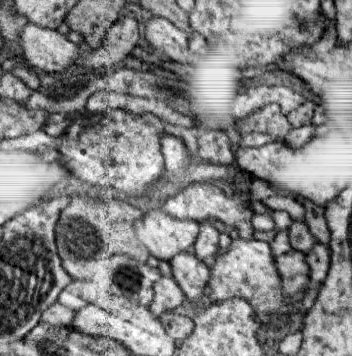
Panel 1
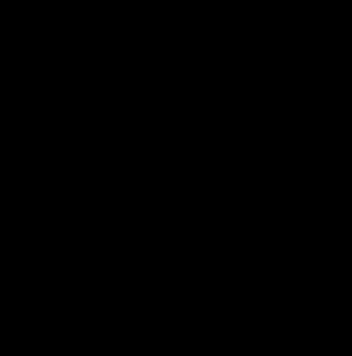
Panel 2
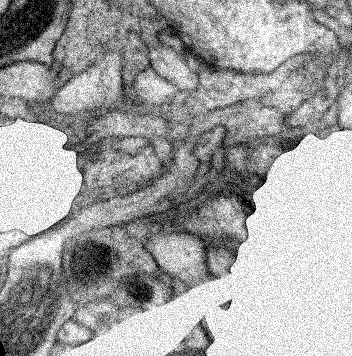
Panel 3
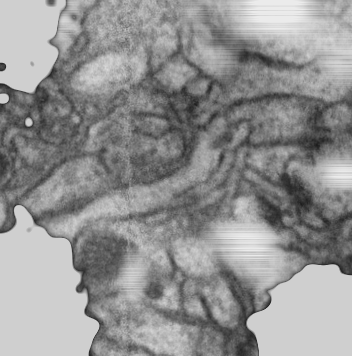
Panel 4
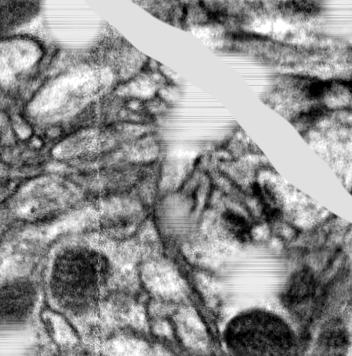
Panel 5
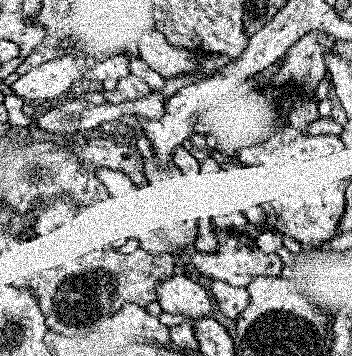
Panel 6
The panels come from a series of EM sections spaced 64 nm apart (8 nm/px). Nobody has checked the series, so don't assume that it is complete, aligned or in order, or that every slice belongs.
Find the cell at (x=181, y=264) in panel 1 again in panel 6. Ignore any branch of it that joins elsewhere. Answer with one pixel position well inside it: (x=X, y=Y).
(x=217, y=344)

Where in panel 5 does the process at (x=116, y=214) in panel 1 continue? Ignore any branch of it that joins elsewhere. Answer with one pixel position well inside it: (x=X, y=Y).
(x=81, y=269)

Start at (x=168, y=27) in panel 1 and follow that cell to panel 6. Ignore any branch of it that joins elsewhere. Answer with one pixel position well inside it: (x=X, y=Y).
(x=165, y=60)

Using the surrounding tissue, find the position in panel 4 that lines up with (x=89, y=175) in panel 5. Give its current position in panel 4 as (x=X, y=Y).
(x=120, y=162)

